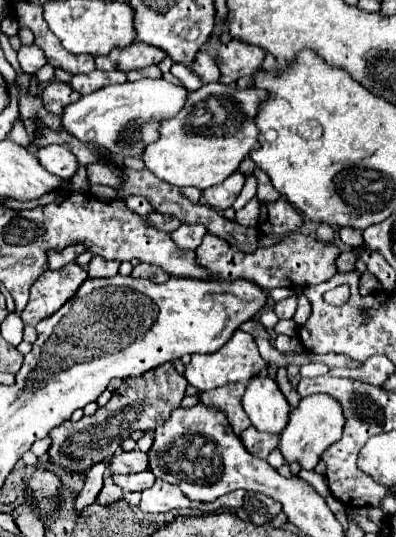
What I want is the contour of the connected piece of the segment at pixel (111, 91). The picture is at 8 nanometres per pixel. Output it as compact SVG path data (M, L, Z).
M162 78L112 84L66 106L62 124L64 130L74 134L80 142L96 142L116 158L140 158L140 152L156 140L156 134L160 134L160 122L168 116L176 116L176 112L184 108L184 100L188 100L188 88L170 84Z

